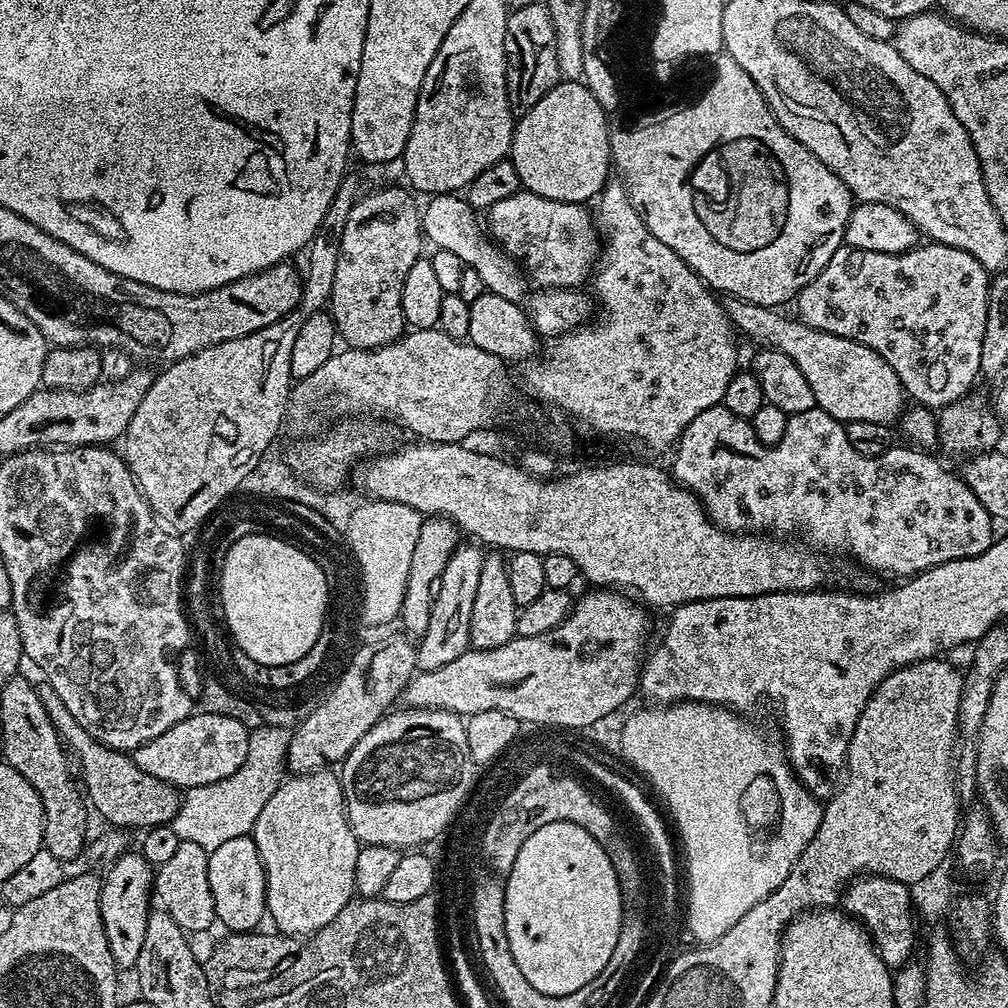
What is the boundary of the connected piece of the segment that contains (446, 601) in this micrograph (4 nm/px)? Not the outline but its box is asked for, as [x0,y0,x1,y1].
[415,542,486,671]

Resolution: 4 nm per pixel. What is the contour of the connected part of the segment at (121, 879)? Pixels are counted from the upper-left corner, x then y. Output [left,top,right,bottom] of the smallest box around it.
[100,850,154,969]

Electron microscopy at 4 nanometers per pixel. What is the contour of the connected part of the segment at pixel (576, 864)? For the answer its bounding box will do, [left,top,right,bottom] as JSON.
[506,822,626,996]

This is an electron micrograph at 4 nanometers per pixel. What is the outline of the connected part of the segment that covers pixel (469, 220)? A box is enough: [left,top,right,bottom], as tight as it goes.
[422,194,530,304]

